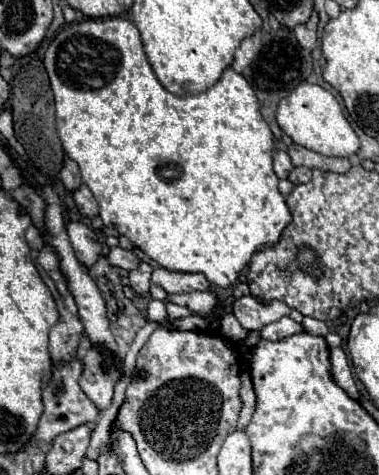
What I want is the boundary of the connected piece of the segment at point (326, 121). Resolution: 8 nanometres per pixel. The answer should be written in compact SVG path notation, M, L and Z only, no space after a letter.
M301 82L289 96L285 96L277 106L277 122L293 142L305 148L313 148L323 156L351 156L359 150L359 138L343 116L341 104L329 90L321 88L319 84Z

